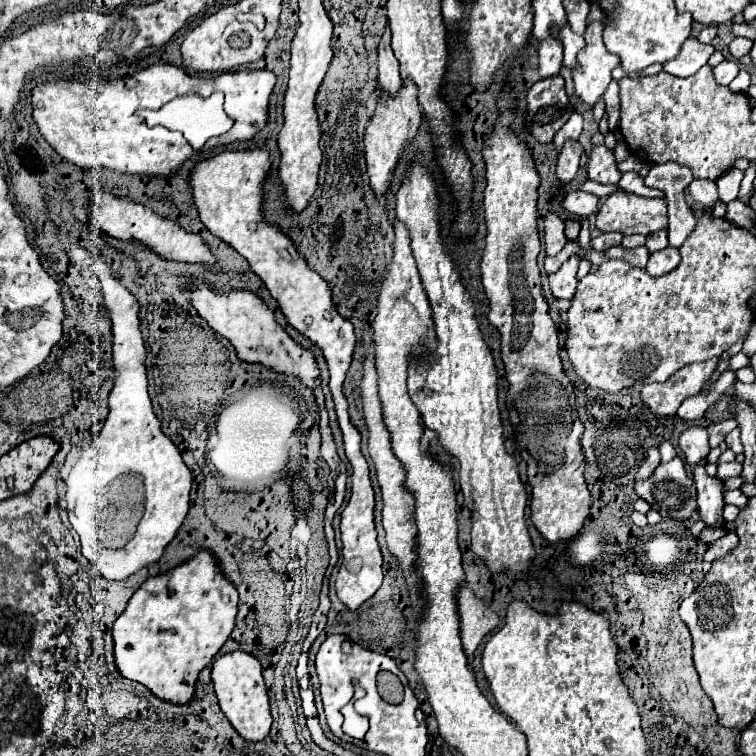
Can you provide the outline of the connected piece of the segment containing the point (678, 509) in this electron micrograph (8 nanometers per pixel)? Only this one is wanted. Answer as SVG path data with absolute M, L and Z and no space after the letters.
M674 457L668 463L660 463L650 479L638 479L634 491L662 517L688 521L688 517L696 511L694 481L680 457Z

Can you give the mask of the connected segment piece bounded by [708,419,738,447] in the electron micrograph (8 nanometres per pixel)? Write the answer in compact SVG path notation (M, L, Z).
M724 419L724 421L718 421L718 423L710 425L710 427L708 427L710 447L718 447L718 445L724 441L724 437L726 437L736 425L738 425L738 423L736 423L734 419Z

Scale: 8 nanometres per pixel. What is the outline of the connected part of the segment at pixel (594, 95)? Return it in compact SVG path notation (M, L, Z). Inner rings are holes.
M586 23L586 49L578 53L578 69L574 69L574 89L590 107L604 95L608 83L612 81L610 71L620 63L620 59L606 51L602 43L602 23Z

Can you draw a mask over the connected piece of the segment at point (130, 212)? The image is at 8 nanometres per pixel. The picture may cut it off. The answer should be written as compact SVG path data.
M92 189L90 199L92 199L92 205L90 205L88 215L90 215L92 233L106 233L106 235L110 235L114 239L122 239L122 241L138 241L148 251L156 253L158 257L162 257L166 261L202 263L208 269L212 269L216 265L216 259L210 253L210 247L202 241L202 237L182 229L178 223L174 223L166 217L154 215L152 209L146 209L144 205L140 205L128 197L118 197L104 189Z

